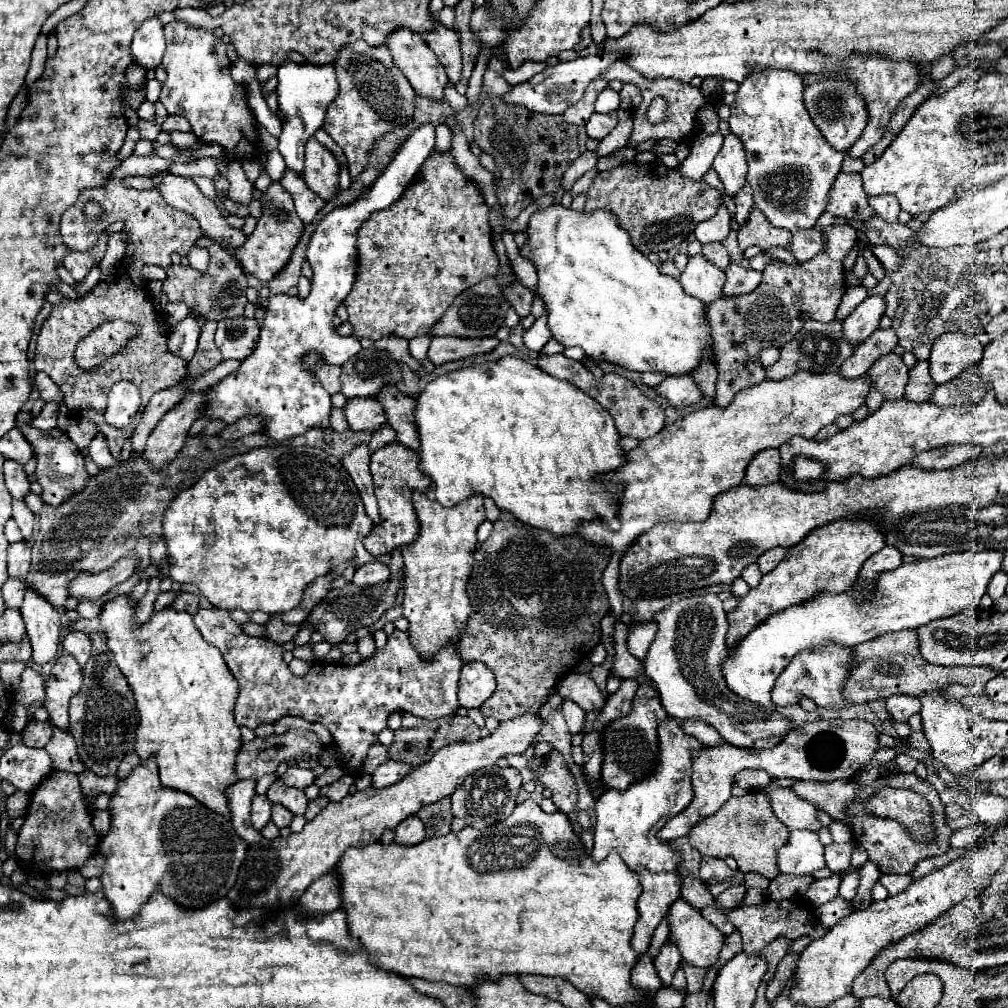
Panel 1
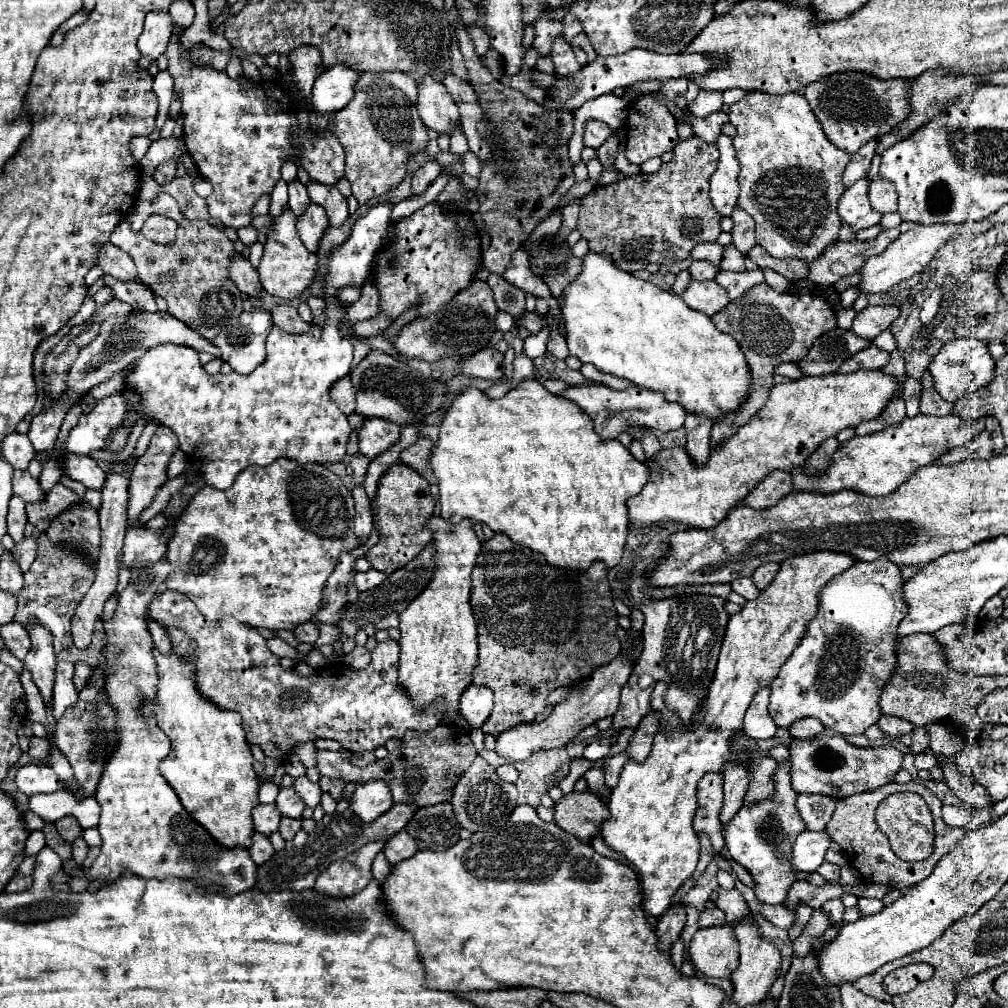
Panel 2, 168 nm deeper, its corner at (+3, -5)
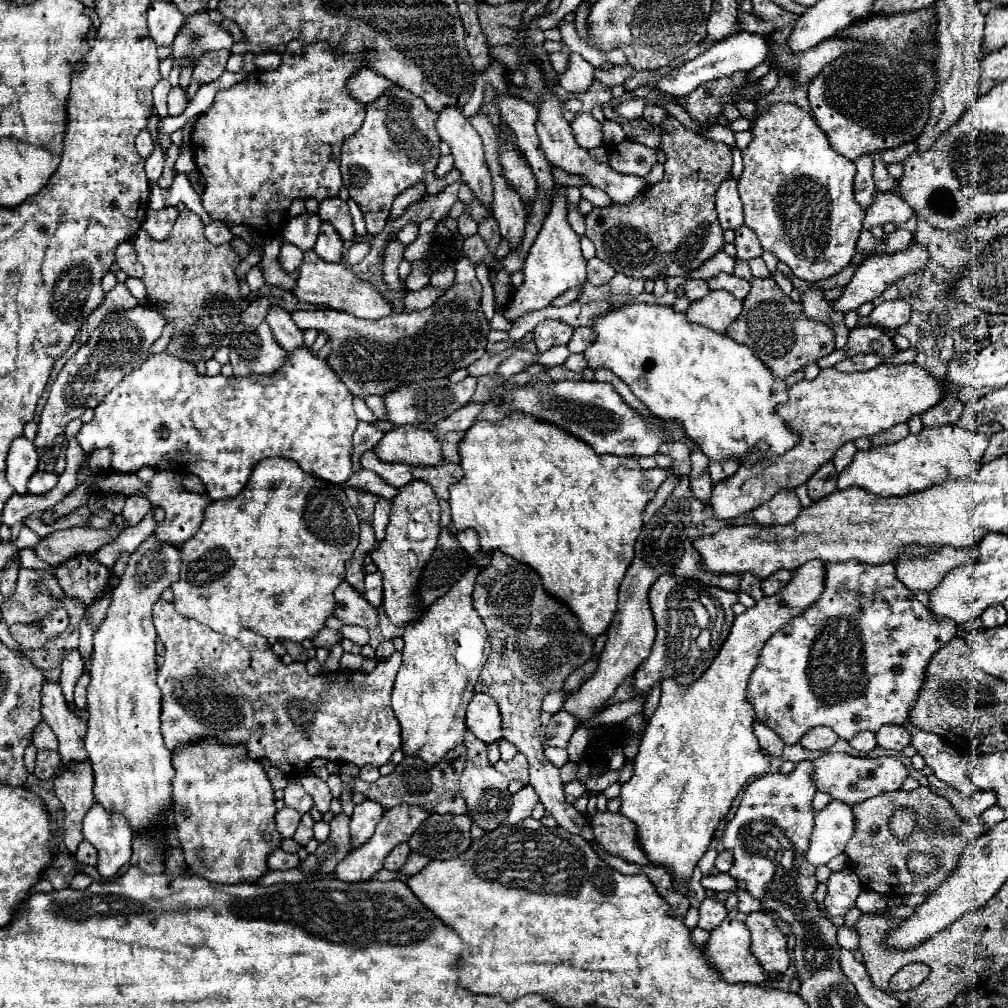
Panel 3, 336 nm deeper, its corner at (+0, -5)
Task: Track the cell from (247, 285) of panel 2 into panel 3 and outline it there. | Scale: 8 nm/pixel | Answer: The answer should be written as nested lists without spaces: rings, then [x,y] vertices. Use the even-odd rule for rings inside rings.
[[[270,304],[268,314],[266,314],[266,322],[272,328],[272,334],[276,338],[276,342],[286,350],[292,352],[294,348],[298,348],[300,344],[304,344],[304,336],[302,330],[296,328],[290,312],[278,304]]]

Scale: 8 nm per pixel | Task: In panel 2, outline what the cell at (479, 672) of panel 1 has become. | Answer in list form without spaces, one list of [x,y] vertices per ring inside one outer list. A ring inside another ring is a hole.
[[[469,686],[459,700],[459,712],[471,728],[481,728],[493,712],[493,692],[485,686]]]

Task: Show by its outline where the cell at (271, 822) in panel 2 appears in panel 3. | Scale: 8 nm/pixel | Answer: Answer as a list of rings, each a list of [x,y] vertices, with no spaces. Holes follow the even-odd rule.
[[[282,808],[276,812],[276,828],[282,838],[292,838],[296,832],[296,826],[300,822],[302,814],[292,808]]]

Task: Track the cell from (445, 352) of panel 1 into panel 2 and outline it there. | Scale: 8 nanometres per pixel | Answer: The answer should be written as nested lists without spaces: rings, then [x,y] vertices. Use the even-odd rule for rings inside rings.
[[[485,348],[485,350],[481,350],[481,352],[463,360],[463,374],[497,382],[505,376],[503,354],[493,350],[493,348]]]

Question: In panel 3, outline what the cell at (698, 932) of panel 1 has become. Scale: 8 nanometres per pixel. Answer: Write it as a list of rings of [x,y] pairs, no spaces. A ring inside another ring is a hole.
[[[724,920],[710,932],[704,944],[704,958],[730,982],[760,984],[768,980],[758,960],[750,952],[750,932],[744,922]]]

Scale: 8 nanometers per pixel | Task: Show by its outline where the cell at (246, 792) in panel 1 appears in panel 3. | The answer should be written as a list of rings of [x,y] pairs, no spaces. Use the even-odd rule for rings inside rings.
[[[274,850],[268,856],[268,868],[270,870],[290,870],[290,868],[296,868],[298,860],[300,860],[298,854],[288,854],[284,850]]]

